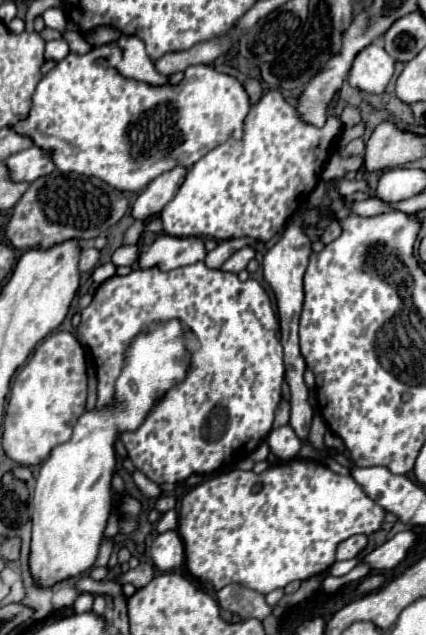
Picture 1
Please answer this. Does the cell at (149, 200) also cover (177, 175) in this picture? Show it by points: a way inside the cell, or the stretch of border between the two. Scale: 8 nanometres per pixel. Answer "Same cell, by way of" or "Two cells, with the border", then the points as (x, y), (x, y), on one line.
Same cell, by way of (163, 189)

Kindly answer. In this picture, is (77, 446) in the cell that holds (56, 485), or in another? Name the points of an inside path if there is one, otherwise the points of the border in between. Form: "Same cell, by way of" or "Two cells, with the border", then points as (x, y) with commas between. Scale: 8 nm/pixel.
Same cell, by way of (69, 467)

